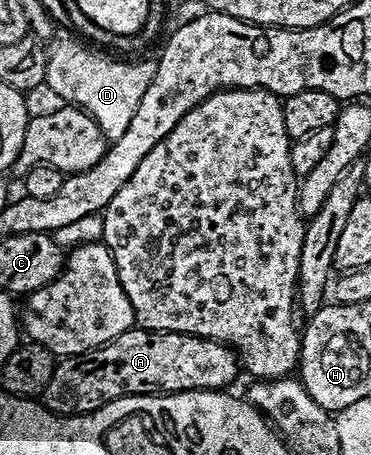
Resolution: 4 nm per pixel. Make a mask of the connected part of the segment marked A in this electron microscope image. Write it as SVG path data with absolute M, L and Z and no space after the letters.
M134 329L81 355L62 358L43 393L43 402L58 415L99 409L124 395L160 395L174 391L220 391L237 375L239 356L234 348L178 331Z

